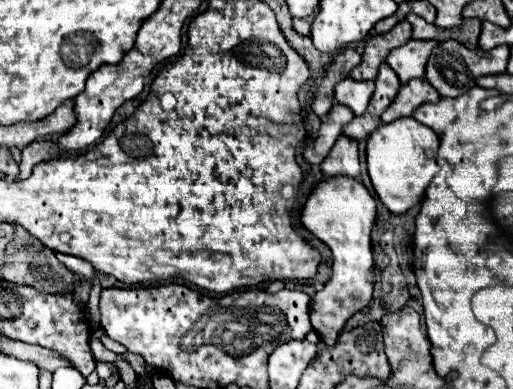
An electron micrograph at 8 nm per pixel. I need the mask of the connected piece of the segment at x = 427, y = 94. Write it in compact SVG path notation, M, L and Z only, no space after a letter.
M410 80L410 84L404 84L398 90L398 96L394 98L394 104L382 114L382 122L392 122L404 116L412 116L412 112L424 104L424 102L436 102L440 94L426 82L426 80Z

